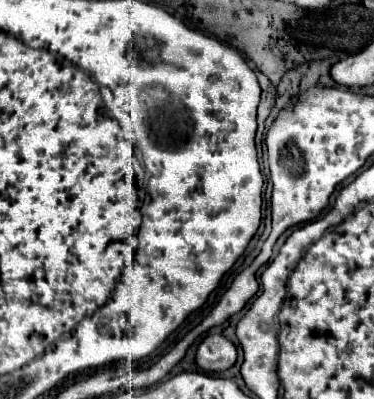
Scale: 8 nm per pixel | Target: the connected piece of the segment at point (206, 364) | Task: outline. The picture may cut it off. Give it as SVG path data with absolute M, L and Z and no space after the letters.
M209 334L195 352L195 364L205 372L223 372L237 360L237 348L221 334Z

